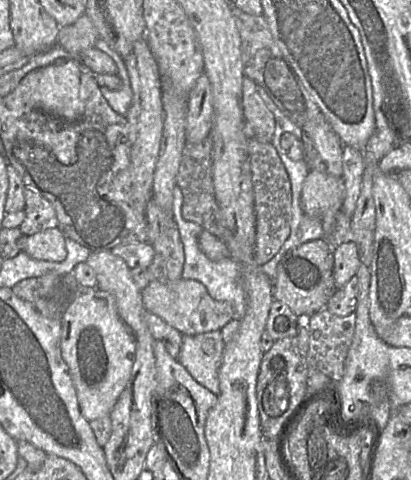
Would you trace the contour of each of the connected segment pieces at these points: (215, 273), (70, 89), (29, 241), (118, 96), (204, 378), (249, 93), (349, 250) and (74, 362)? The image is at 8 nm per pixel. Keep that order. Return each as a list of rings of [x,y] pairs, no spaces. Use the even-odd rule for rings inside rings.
[[[176,186],[174,188],[174,201],[170,210],[173,221],[175,222],[179,231],[179,236],[184,247],[185,261],[182,271],[182,277],[185,279],[196,280],[202,283],[208,294],[217,301],[227,301],[233,306],[234,313],[233,319],[241,320],[247,308],[247,296],[246,292],[241,283],[242,276],[242,264],[235,261],[231,257],[223,258],[220,261],[210,260],[199,248],[197,237],[204,229],[199,224],[185,219],[181,214],[182,206],[182,193],[181,190]]]
[[[69,61],[61,67],[46,66],[30,72],[20,84],[24,101],[32,108],[53,114],[61,119],[80,120],[84,113],[87,93],[80,85],[79,71],[79,63]]]
[[[58,228],[22,237],[22,251],[37,260],[62,261],[67,255],[66,236]]]
[[[100,37],[95,47],[109,55],[115,61],[117,75],[122,81],[119,89],[111,90],[107,87],[101,87],[101,93],[116,113],[126,116],[132,103],[132,89],[124,60],[119,53],[113,50],[107,42]]]
[[[220,330],[196,335],[183,335],[179,362],[192,377],[215,395],[220,394],[219,368],[222,362],[224,341]],[[211,338],[215,341],[214,351],[205,353],[202,343]]]
[[[247,76],[243,79],[241,105],[246,125],[251,128],[251,134],[264,140],[270,140],[275,129],[274,115],[258,94],[256,82]]]
[[[353,239],[346,240],[332,250],[333,275],[336,289],[343,287],[356,275],[361,261]]]
[[[98,287],[80,288],[65,307],[61,325],[61,354],[69,367],[81,414],[88,421],[109,417],[129,381],[136,353],[135,340],[119,316],[115,297]]]

